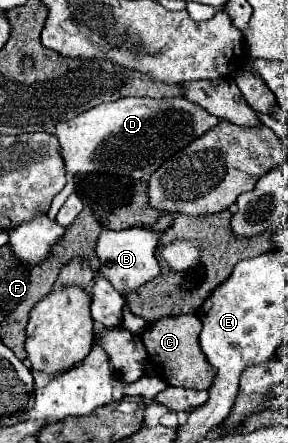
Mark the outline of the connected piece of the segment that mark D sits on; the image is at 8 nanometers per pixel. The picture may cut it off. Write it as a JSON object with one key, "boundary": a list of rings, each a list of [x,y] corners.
{"boundary":[[[124,97],[120,101],[104,103],[92,107],[70,121],[60,121],[54,129],[54,135],[60,145],[60,157],[64,161],[64,171],[70,175],[78,173],[110,173],[110,175],[124,175],[132,179],[146,181],[166,157],[174,155],[176,151],[184,149],[194,139],[202,137],[206,131],[218,125],[218,119],[210,115],[200,105],[188,101],[186,97],[166,97],[166,99],[150,99],[150,97]]]}

